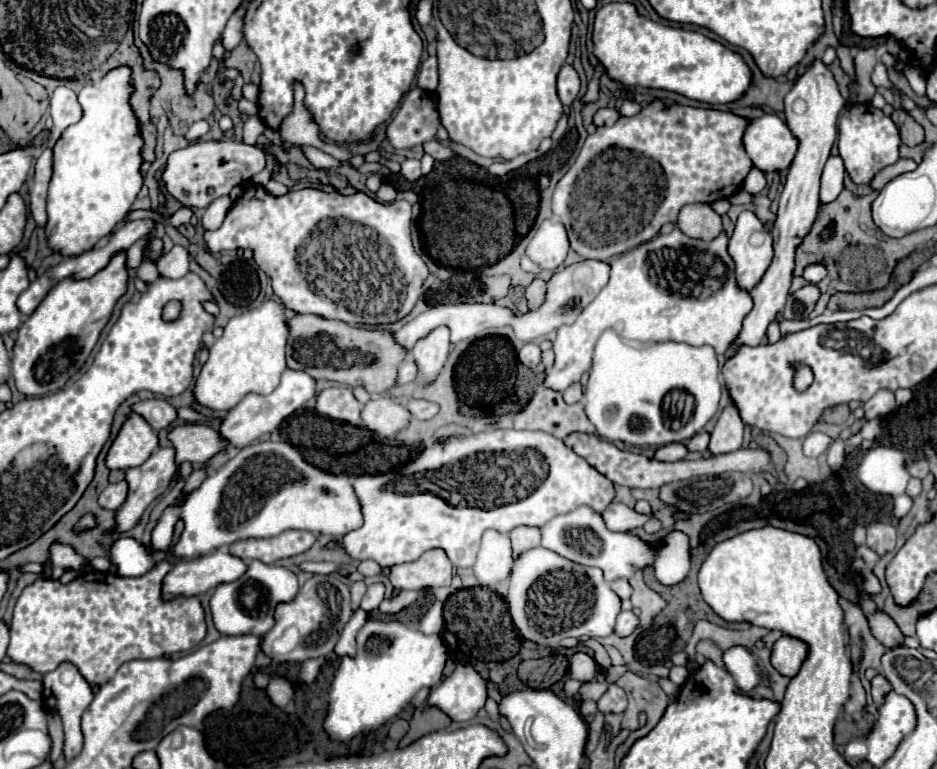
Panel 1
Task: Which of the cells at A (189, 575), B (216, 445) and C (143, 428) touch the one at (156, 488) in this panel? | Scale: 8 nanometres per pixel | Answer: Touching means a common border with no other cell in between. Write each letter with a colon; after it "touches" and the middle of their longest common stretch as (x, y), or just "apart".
A: apart
B: touches (174, 451)
C: touches (143, 461)

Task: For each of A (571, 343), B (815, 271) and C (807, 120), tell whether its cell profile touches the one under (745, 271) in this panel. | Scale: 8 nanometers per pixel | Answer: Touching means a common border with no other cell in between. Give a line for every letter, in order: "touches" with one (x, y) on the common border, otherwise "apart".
A: touches (734, 268)
B: apart
C: touches (771, 259)

